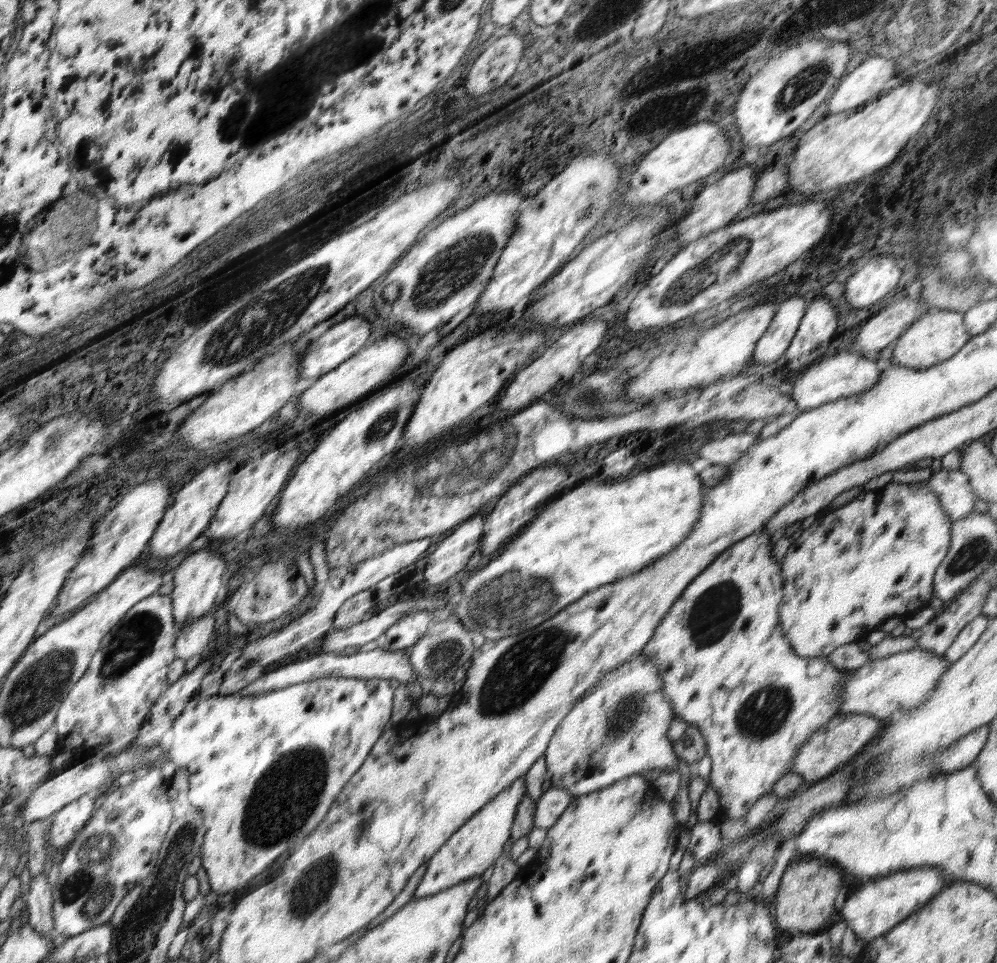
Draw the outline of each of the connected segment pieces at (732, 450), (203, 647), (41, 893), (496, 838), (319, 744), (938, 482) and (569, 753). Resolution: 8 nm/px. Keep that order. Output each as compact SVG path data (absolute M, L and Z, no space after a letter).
M730 433L722 439L706 441L700 446L698 453L713 464L732 464L759 439L759 433Z
M216 612L204 614L204 617L186 623L176 640L176 656L188 660L193 656L206 654L208 646L212 643L216 630Z
M43 872L32 878L30 893L28 893L29 925L48 939L55 938L53 919L53 887L48 883L48 877Z
M518 777L512 782L512 786L508 786L508 790L500 792L500 795L488 801L482 810L472 815L465 822L464 830L460 830L460 834L453 834L452 842L448 841L448 846L444 846L444 850L440 850L440 854L436 854L432 862L428 862L426 872L414 891L412 899L432 897L460 882L482 876L484 871L497 861L511 839L515 814L520 801L526 794L525 777Z
M323 676L287 687L268 692L268 694L260 694L260 696L240 696L236 691L233 691L229 696L218 697L215 695L208 699L194 697L170 728L173 734L172 744L166 754L166 764L161 769L164 774L170 774L171 776L178 770L187 770L189 774L188 801L196 810L201 812L200 817L203 818L205 823L205 832L198 855L201 858L201 866L205 868L209 878L211 891L220 895L224 892L230 892L230 890L238 891L238 888L242 888L248 880L252 880L256 874L266 870L280 854L284 854L292 846L298 846L324 820L326 812L334 804L342 786L364 764L368 752L373 749L372 746L375 746L376 740L379 740L378 736L382 734L384 724L390 720L394 690L390 688L390 681L384 678Z
M941 468L932 473L928 481L924 480L922 483L938 495L940 506L945 509L952 522L974 511L978 498L973 493L965 472Z
M641 654L618 665L596 681L584 698L562 719L547 744L544 760L552 788L565 790L572 798L576 798L611 786L625 776L639 776L648 769L660 768L664 773L677 771L680 758L673 751L672 743L666 738L668 726L675 714L672 703L664 698L661 680L657 664Z

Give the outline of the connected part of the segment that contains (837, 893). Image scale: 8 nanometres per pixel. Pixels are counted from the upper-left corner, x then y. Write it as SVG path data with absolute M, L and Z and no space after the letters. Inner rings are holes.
M796 857L785 869L775 892L776 928L780 936L796 937L804 933L816 933L836 920L844 887L842 876L834 868L826 868L813 858ZM786 932L786 934L784 934Z

